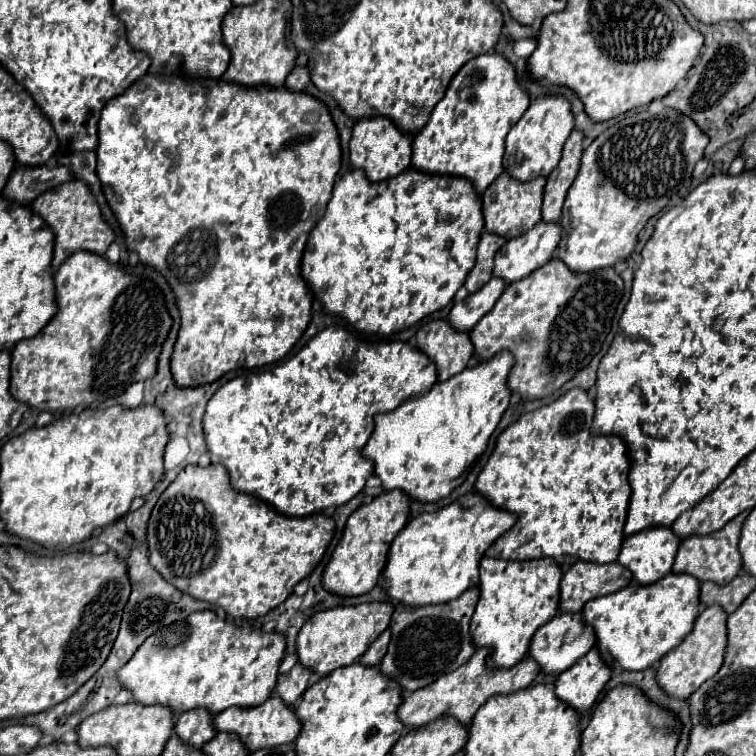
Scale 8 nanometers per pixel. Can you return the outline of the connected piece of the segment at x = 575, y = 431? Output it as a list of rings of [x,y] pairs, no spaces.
[[[571,389],[557,401],[521,415],[497,437],[495,449],[487,465],[477,475],[473,491],[483,495],[493,507],[517,515],[517,523],[487,549],[485,557],[495,557],[503,561],[549,557],[555,559],[561,569],[571,567],[579,559],[599,565],[617,559],[623,543],[623,525],[631,495],[627,483],[629,459],[627,447],[617,435],[591,439],[589,429],[593,423],[593,413],[595,405],[589,395],[583,389]]]

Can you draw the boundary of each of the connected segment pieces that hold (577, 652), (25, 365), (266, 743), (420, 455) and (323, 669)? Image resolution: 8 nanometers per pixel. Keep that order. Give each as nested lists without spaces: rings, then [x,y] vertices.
[[[561,613],[555,615],[549,623],[545,623],[543,627],[537,629],[537,633],[531,639],[529,645],[529,657],[539,665],[541,673],[545,675],[559,675],[565,669],[569,669],[571,665],[577,663],[577,659],[581,659],[589,649],[595,647],[595,635],[593,629],[583,625],[581,615],[573,615],[573,613]]]
[[[77,251],[73,253],[55,273],[55,293],[57,293],[57,313],[53,315],[53,319],[31,339],[23,339],[15,345],[15,349],[11,351],[11,397],[21,401],[21,403],[27,403],[29,409],[39,409],[39,411],[51,411],[53,415],[57,413],[65,413],[65,411],[81,411],[81,409],[87,409],[95,403],[103,403],[107,399],[115,399],[119,397],[127,387],[131,387],[133,383],[137,381],[147,381],[155,375],[157,371],[157,355],[161,351],[161,345],[167,337],[167,331],[171,329],[171,317],[165,309],[165,303],[163,303],[163,295],[155,289],[155,285],[151,281],[145,281],[141,277],[135,277],[135,275],[127,275],[121,265],[113,265],[113,263],[107,263],[101,255],[95,255],[95,253],[87,253],[87,251]]]
[[[273,695],[255,709],[225,709],[223,713],[213,717],[213,727],[219,733],[235,733],[239,741],[243,743],[243,747],[249,753],[253,753],[253,751],[277,747],[283,743],[293,743],[295,737],[299,735],[301,723],[295,717],[295,713],[277,695]]]
[[[499,353],[491,361],[471,365],[455,377],[435,383],[429,393],[409,399],[407,405],[383,413],[361,451],[365,459],[373,461],[381,487],[399,489],[419,503],[435,503],[459,487],[471,463],[487,449],[489,437],[509,407],[511,391],[505,383],[511,367],[511,355]]]
[[[363,603],[359,607],[335,607],[315,613],[305,621],[297,635],[297,657],[299,663],[313,673],[325,677],[339,667],[355,663],[369,645],[389,627],[393,613],[391,603]]]

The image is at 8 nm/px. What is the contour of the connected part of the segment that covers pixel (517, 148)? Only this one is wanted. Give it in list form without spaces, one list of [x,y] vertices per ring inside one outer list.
[[[545,95],[535,99],[523,117],[513,125],[505,139],[505,155],[503,155],[503,169],[515,181],[527,183],[537,177],[547,177],[561,159],[563,143],[567,141],[569,133],[573,131],[573,115],[567,99],[557,95]]]

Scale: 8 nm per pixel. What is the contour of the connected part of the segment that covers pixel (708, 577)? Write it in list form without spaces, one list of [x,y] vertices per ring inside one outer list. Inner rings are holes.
[[[741,513],[739,517],[731,519],[723,529],[719,529],[707,537],[693,535],[693,537],[683,539],[671,571],[673,573],[687,573],[699,581],[713,581],[717,585],[727,585],[741,569],[741,555],[739,555],[737,543],[739,543],[739,533],[741,533],[741,525],[743,525],[745,517],[747,517],[747,513]]]

